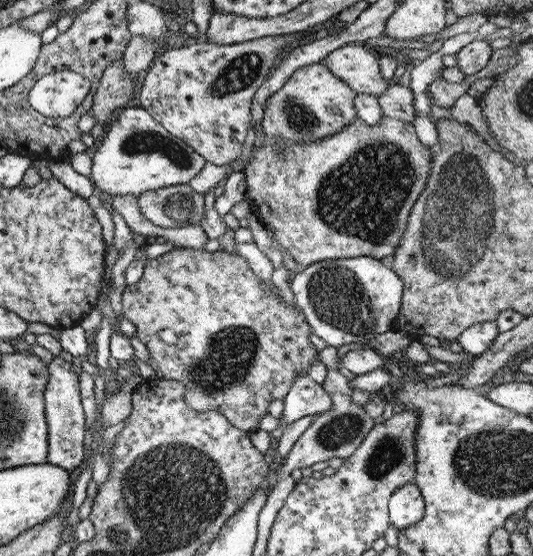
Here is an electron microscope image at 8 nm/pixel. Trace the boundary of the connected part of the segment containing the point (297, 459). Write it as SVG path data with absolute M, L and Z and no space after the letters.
M328 368L326 378L324 378L321 386L323 392L330 397L332 404L326 412L318 414L318 418L312 420L312 424L295 440L283 459L274 455L268 456L268 472L265 478L268 479L270 491L282 479L285 479L294 468L308 468L316 462L326 462L330 458L348 458L359 447L366 433L374 426L374 421L363 408L356 406L351 401L351 389L342 374Z

